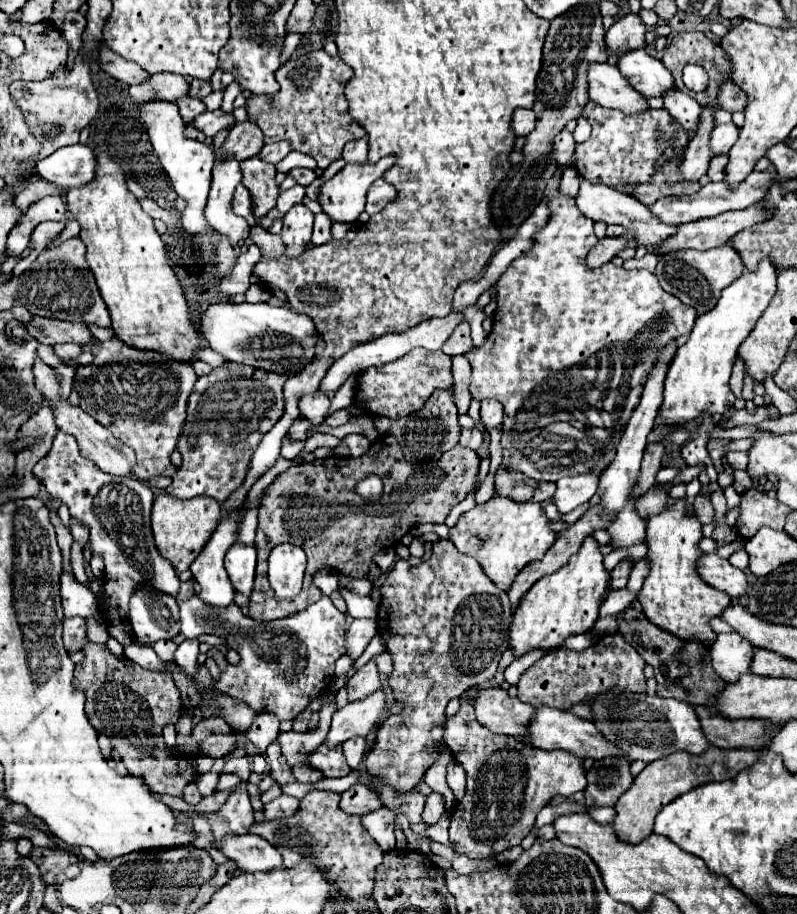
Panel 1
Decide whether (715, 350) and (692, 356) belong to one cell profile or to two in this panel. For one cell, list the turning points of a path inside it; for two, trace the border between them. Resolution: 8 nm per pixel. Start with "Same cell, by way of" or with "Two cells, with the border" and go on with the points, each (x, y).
Same cell, by way of (704, 352)

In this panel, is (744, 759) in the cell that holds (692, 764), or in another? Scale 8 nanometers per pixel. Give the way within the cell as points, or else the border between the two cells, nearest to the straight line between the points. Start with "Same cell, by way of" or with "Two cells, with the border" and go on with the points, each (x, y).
Same cell, by way of (718, 755)

